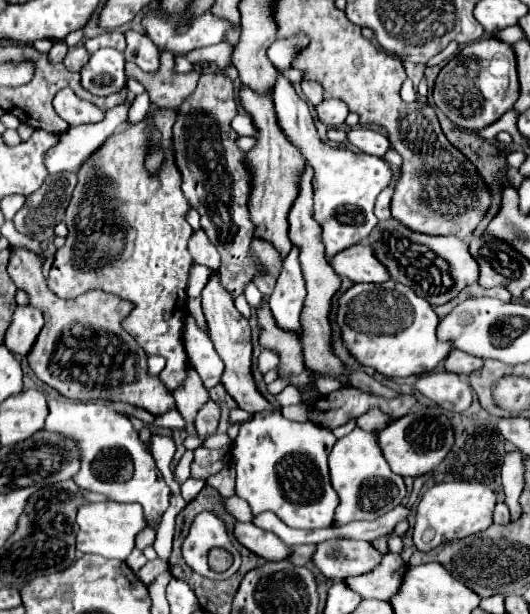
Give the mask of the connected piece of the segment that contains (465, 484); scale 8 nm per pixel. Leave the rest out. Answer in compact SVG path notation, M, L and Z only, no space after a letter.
M475 479L452 480L431 486L419 506L413 526L413 542L417 550L433 550L441 542L457 540L463 536L471 536L483 532L487 526L493 524L493 508L497 504L495 492L486 483Z

